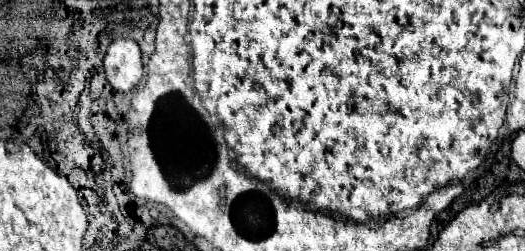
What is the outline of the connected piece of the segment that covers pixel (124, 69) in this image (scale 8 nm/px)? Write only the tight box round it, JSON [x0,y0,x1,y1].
[103,38,143,92]

